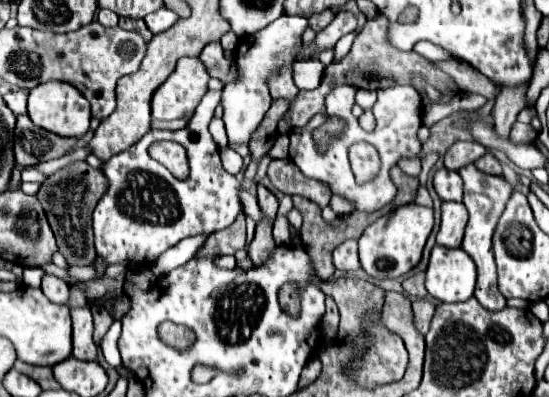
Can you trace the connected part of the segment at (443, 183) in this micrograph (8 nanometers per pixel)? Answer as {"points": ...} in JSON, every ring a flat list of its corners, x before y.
{"points":[[440,168,434,174,434,190,442,200,462,202,462,178,458,172]]}

